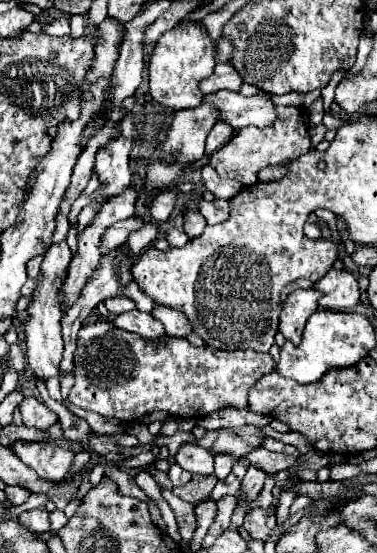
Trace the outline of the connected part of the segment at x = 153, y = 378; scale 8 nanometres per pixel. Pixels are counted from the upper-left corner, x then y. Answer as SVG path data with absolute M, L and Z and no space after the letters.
M96 320L84 324L78 332L74 366L76 384L68 400L78 408L132 424L154 410L186 420L226 406L248 408L250 388L264 374L270 374L276 362L270 354L254 350L226 352L210 346L196 348L186 338L144 340L116 328L112 322Z

